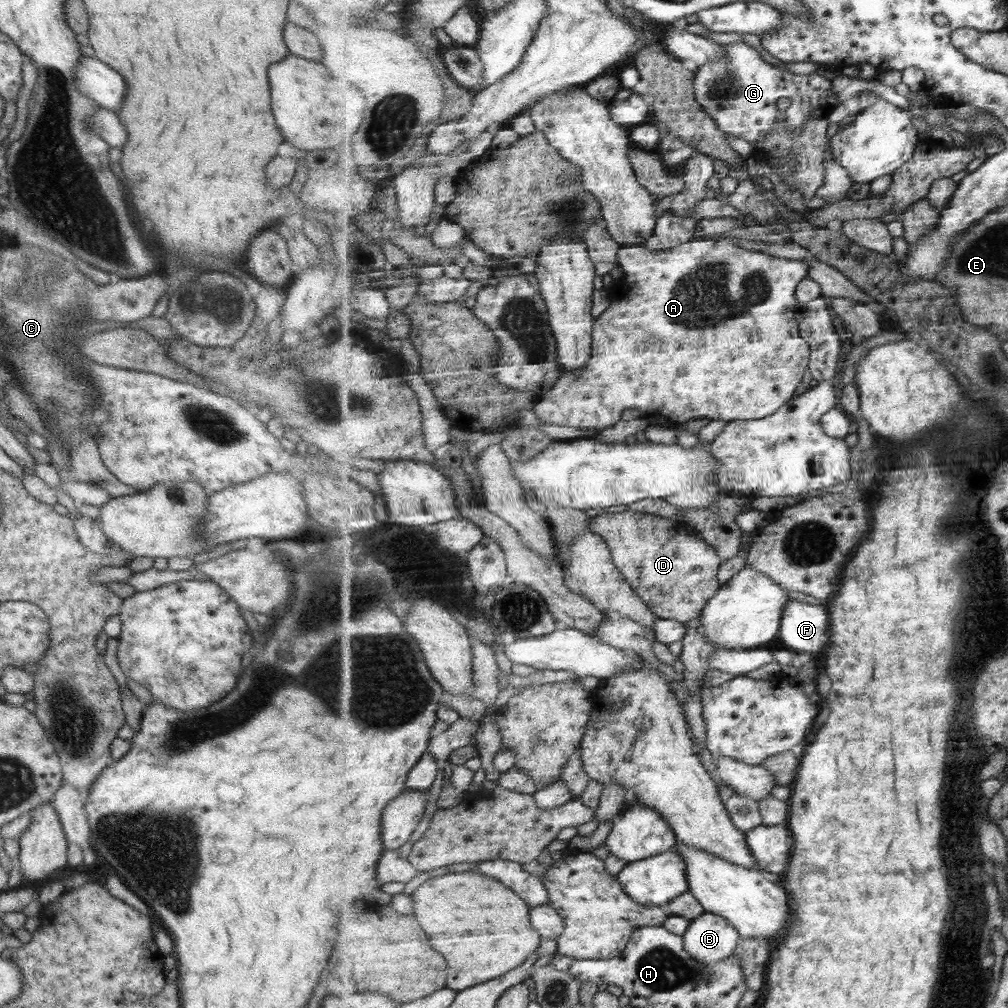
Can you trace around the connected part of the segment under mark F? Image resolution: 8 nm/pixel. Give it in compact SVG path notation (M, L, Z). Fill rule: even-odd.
M791 599L784 606L779 638L801 656L823 656L830 641L827 606Z

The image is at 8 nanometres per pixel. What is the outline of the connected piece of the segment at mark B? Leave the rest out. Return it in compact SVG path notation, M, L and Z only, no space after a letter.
M706 912L690 921L683 936L685 951L701 964L728 960L743 940L739 930L724 916Z

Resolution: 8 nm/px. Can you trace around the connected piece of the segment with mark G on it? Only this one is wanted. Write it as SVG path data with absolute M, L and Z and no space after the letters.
M744 41L725 45L726 57L711 61L698 68L693 84L696 99L705 112L708 112L718 127L731 137L742 138L750 144L762 141L783 119L795 134L800 133L804 124L813 117L828 117L841 104L833 90L831 80L825 79L816 72L806 75L792 74L784 68L775 67L765 62L761 54Z

